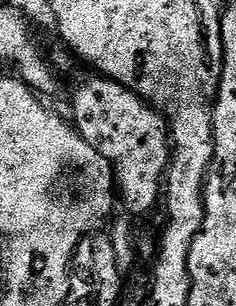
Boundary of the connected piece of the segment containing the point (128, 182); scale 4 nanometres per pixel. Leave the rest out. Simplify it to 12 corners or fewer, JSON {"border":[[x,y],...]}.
{"border":[[113,79],[72,95],[74,126],[122,207],[157,210],[170,162],[160,112]]}

